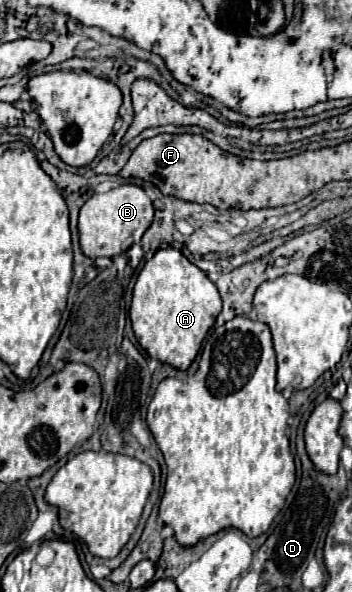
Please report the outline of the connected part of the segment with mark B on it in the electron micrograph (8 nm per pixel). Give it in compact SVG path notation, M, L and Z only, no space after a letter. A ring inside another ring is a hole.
M123 184L105 194L93 194L79 212L81 250L89 258L119 254L127 246L139 242L145 230L151 226L151 222L153 222L153 202L147 198L141 186Z

